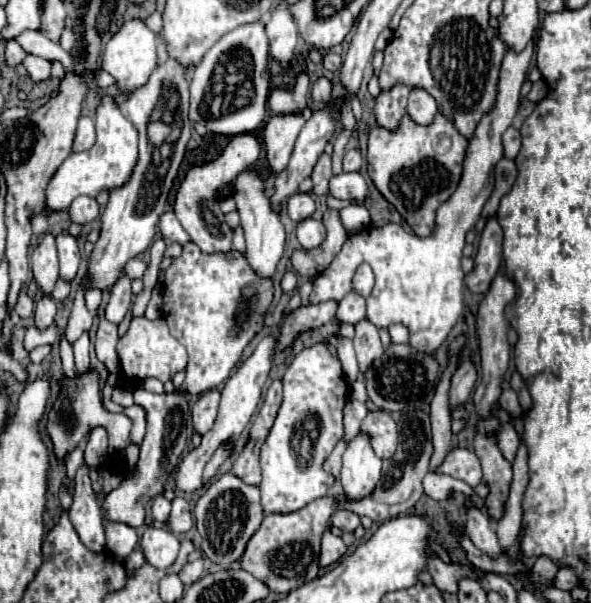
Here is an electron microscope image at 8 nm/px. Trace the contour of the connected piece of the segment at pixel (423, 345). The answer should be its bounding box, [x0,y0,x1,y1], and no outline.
[310,31,538,353]

